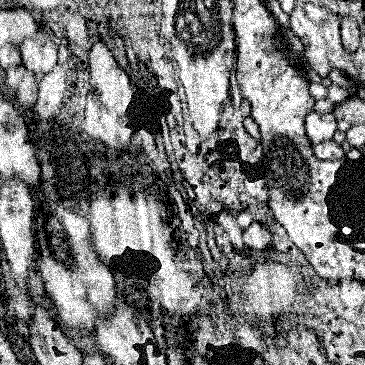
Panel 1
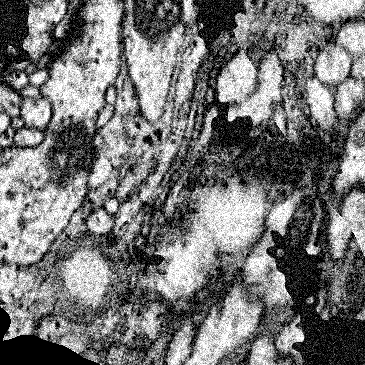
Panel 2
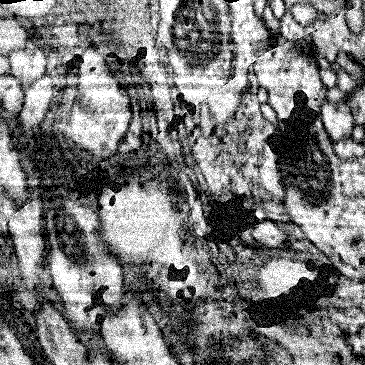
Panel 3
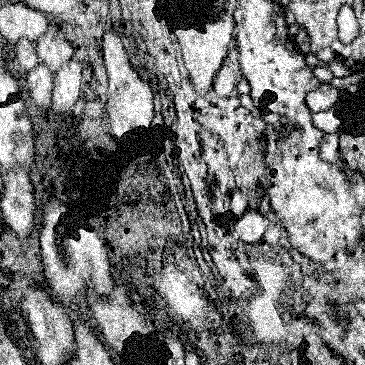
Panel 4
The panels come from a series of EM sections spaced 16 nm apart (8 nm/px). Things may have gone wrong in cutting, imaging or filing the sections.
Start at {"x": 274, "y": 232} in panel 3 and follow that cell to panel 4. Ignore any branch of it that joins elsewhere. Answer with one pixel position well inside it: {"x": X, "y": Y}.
{"x": 251, "y": 229}

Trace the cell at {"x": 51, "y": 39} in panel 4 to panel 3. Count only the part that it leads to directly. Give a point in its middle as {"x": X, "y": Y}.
{"x": 29, "y": 65}

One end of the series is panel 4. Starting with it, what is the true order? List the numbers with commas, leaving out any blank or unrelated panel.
4, 2, 1, 3

